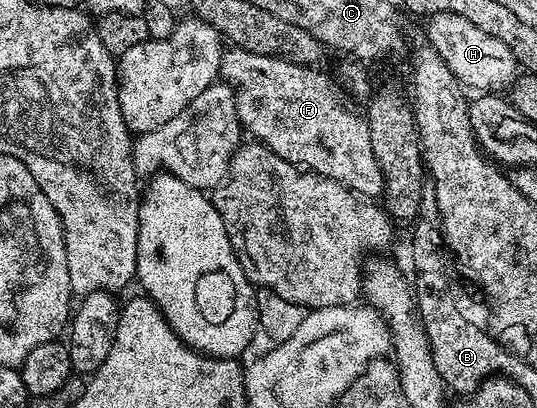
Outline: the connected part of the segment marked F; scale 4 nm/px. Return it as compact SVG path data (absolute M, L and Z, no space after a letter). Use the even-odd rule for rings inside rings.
M229 46L221 54L220 79L234 89L237 117L242 129L249 132L258 144L266 144L272 152L287 162L310 172L318 172L328 180L337 180L351 192L365 198L377 198L385 191L383 174L371 150L369 121L364 115L352 112L337 93L338 85L325 72L313 66L294 64L279 55L264 56L248 52L245 47Z

